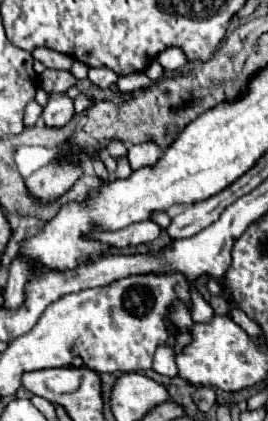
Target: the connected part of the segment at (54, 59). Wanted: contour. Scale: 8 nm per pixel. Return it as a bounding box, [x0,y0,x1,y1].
[32,48,74,70]

